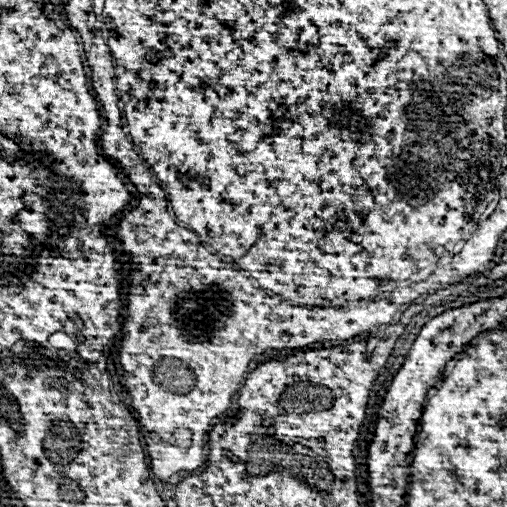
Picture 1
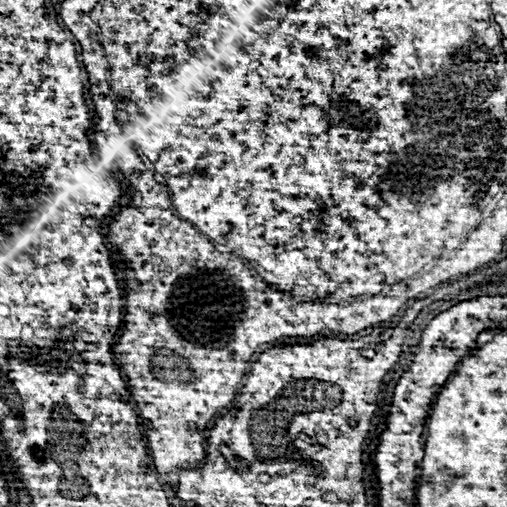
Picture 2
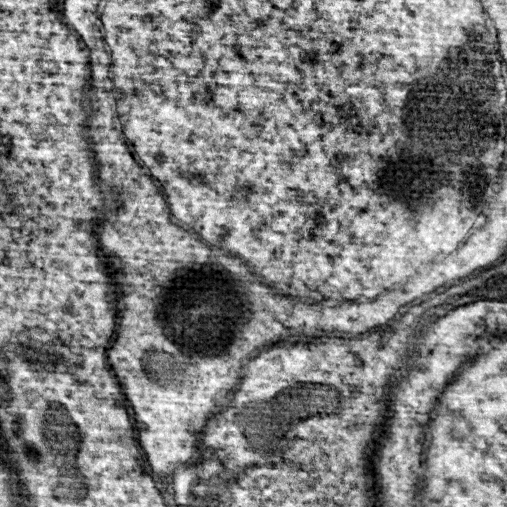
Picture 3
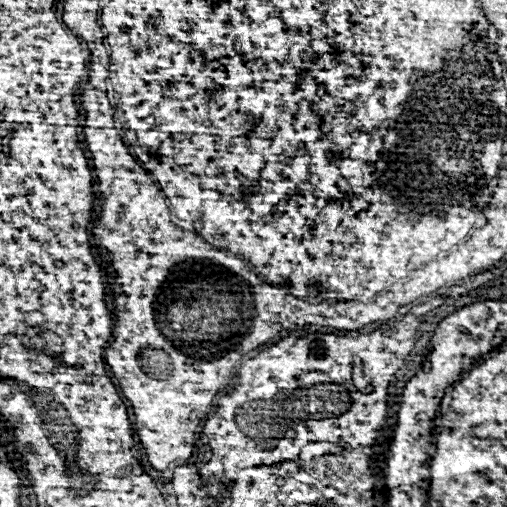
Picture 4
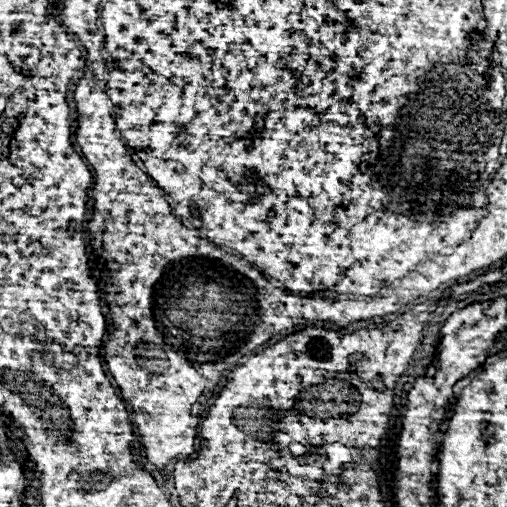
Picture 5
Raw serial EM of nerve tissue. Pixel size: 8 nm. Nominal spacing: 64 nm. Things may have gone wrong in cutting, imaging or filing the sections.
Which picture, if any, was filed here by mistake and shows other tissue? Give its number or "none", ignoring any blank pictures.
none

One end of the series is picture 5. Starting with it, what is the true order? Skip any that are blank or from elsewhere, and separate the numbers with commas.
5, 4, 3, 2, 1

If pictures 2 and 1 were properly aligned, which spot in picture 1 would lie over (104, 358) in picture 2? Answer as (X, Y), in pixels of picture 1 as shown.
(101, 362)

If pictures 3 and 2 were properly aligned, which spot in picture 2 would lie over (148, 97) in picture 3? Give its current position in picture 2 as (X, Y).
(145, 102)

